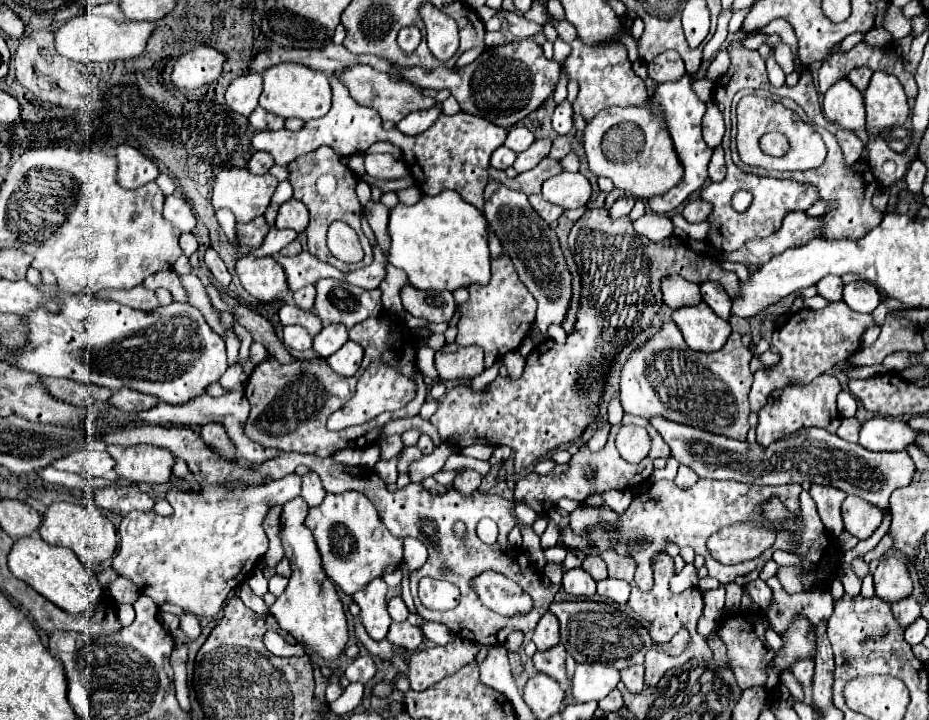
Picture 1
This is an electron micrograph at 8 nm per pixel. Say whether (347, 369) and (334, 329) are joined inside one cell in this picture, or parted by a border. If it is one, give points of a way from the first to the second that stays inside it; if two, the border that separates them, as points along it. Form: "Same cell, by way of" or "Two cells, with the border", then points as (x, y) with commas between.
Two cells, with the border (327, 358), (330, 357), (330, 355), (336, 353), (336, 351), (338, 351), (340, 347), (343, 347), (344, 343), (346, 343), (346, 341), (349, 340)

